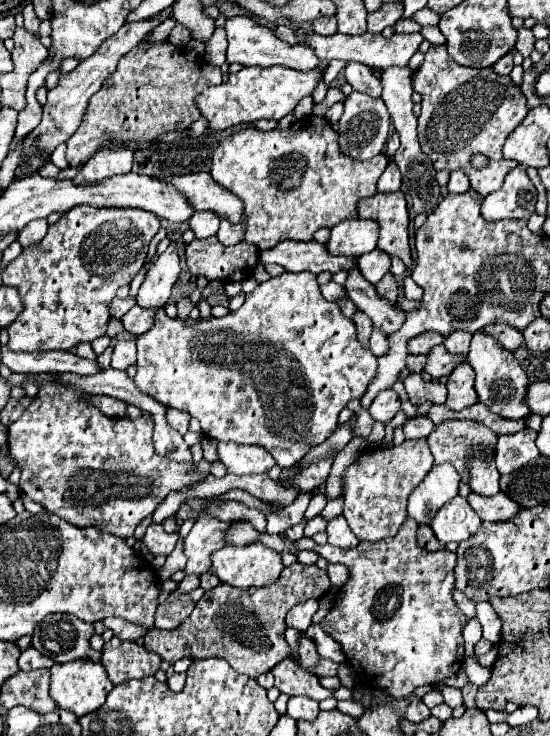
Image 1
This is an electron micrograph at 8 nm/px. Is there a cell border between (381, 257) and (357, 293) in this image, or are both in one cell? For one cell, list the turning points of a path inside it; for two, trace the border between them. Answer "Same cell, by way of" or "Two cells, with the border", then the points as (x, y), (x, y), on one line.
Two cells, with the border (356, 265), (357, 268), (359, 268), (359, 270), (361, 271), (361, 274), (365, 277), (365, 280), (368, 280), (371, 284), (375, 285)

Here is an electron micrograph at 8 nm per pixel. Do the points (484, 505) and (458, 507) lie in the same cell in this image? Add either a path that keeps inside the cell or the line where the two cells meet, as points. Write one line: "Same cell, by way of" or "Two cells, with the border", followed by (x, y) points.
Two cells, with the border (466, 498), (467, 502), (469, 502), (469, 504), (471, 505), (471, 508), (477, 513), (477, 516), (481, 517), (482, 521)

